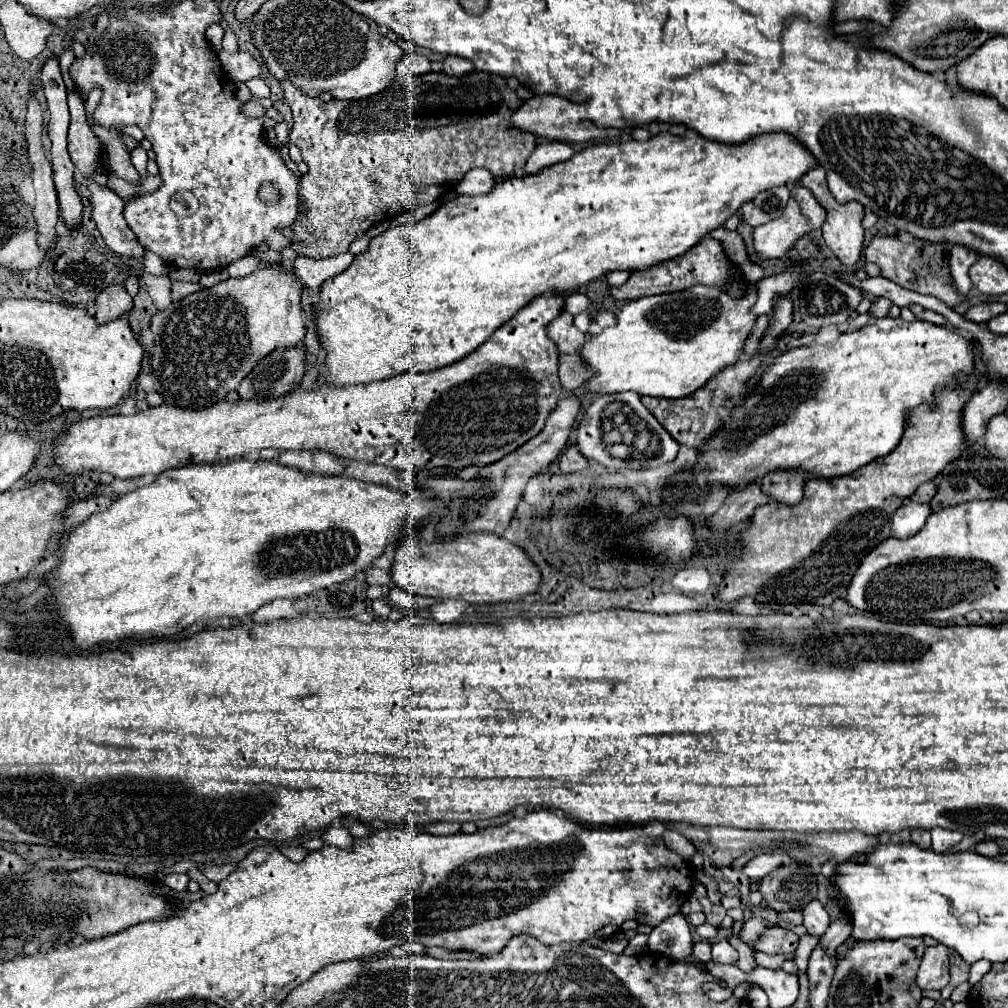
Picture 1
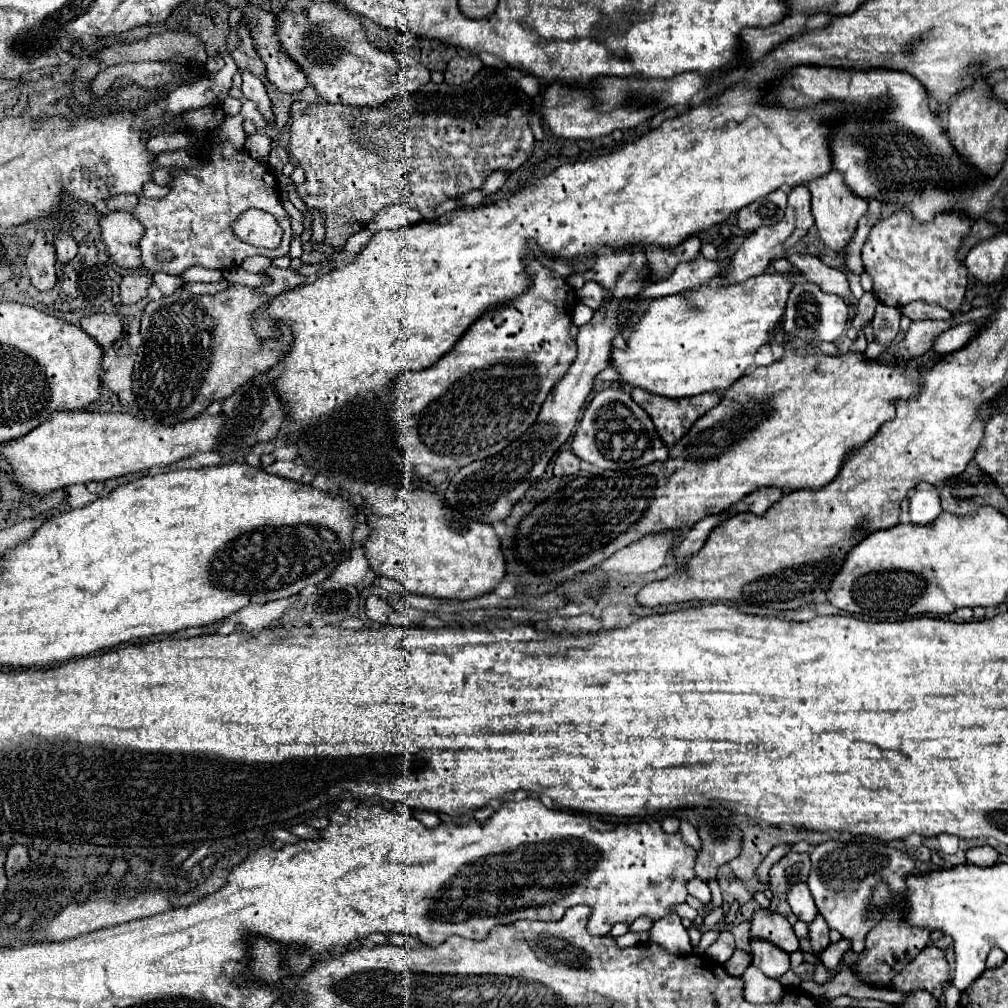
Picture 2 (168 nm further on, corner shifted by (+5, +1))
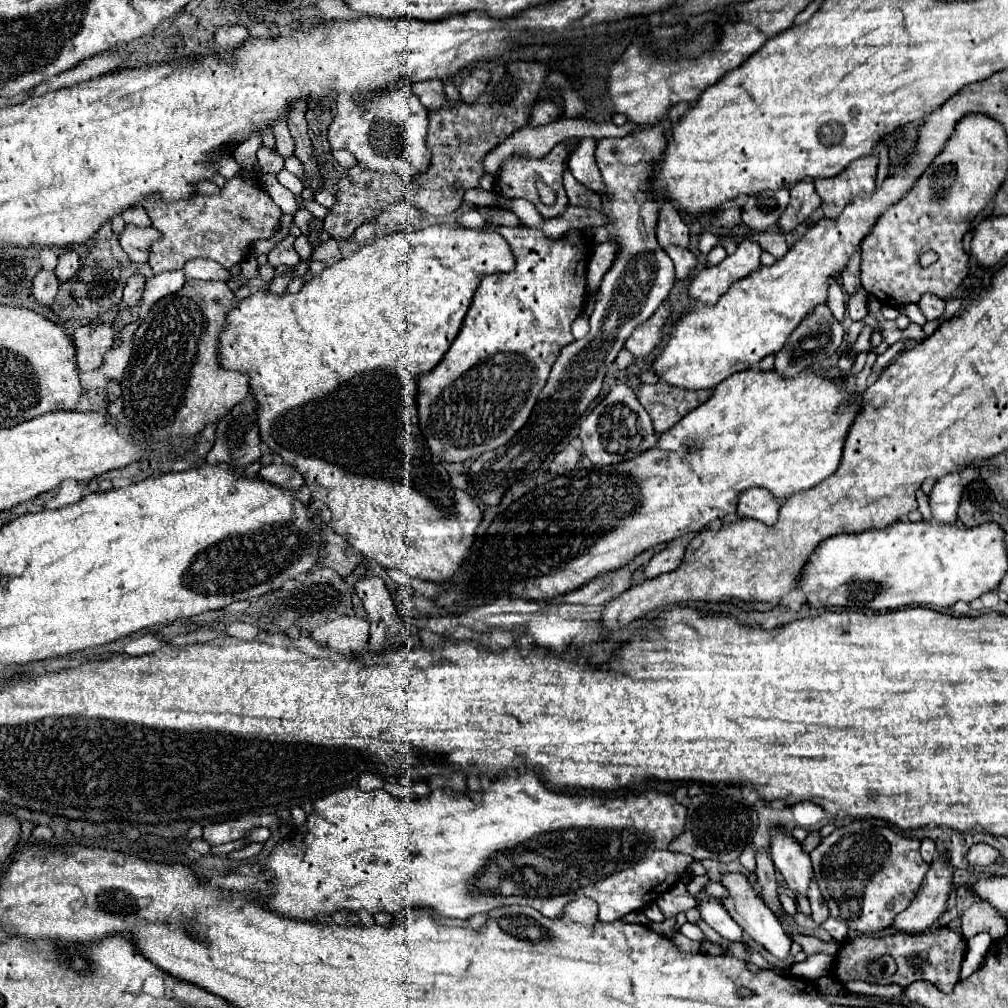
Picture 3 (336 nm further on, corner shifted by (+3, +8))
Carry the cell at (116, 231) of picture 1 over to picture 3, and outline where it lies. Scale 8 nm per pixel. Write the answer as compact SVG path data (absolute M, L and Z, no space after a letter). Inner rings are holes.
M127 224L121 238L119 238L121 248L127 252L129 260L139 262L139 264L149 260L149 250L155 240L159 240L159 232L153 226L139 228L133 224Z

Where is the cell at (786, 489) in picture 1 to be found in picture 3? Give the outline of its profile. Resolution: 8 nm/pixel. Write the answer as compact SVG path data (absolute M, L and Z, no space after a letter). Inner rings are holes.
M751 488L739 496L737 514L743 518L753 518L763 524L775 524L779 514L779 502L763 488Z

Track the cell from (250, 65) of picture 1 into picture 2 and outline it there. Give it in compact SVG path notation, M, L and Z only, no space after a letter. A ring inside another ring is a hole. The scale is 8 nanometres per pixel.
M241 69L239 73L241 73L241 77L243 77L243 87L241 87L243 95L245 95L247 99L251 99L251 101L257 103L259 111L263 113L263 117L265 117L265 119L269 121L269 125L271 125L271 123L275 121L275 117L273 117L273 111L271 111L271 101L269 101L267 93L265 93L265 85L263 85L261 79L255 77L249 69Z

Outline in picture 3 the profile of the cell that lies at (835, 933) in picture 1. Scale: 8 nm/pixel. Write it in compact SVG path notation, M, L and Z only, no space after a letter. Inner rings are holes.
M863 818L843 828L837 828L827 838L823 838L823 842L811 852L811 862L815 880L821 888L831 916L837 920L845 920L845 924L857 934L877 934L889 928L895 916L903 912L917 896L919 884L929 868L929 864L919 854L919 840L901 836L879 818Z

